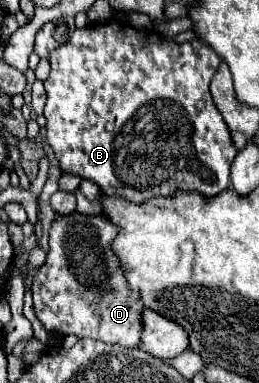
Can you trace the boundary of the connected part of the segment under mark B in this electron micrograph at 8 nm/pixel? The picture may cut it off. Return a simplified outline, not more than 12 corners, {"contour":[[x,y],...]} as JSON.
{"contour":[[109,19],[49,53],[47,143],[131,203],[229,187],[221,59]]}

